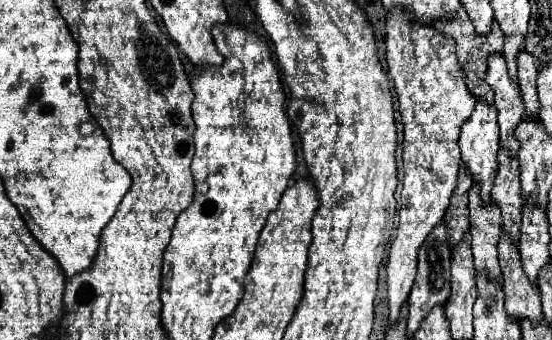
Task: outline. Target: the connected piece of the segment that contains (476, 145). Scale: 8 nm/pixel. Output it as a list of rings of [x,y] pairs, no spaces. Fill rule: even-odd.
[[[477,101],[473,115],[461,129],[459,147],[461,147],[461,159],[463,159],[465,167],[469,169],[473,181],[479,185],[479,197],[481,197],[483,205],[491,203],[491,187],[493,187],[493,179],[497,173],[497,151],[499,151],[497,111],[493,105],[483,105],[481,101]]]

